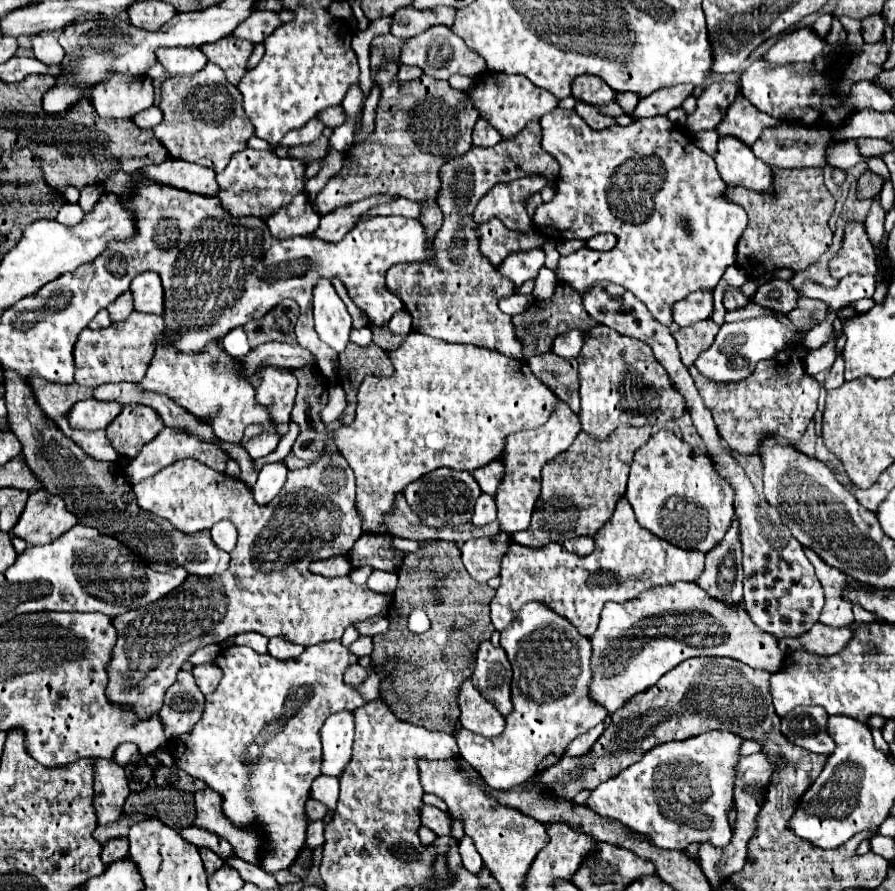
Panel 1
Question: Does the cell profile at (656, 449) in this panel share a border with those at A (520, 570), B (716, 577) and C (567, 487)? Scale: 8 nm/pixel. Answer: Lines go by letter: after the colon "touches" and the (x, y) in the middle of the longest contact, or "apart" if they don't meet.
A: touches (658, 535)
B: touches (723, 535)
C: touches (632, 461)

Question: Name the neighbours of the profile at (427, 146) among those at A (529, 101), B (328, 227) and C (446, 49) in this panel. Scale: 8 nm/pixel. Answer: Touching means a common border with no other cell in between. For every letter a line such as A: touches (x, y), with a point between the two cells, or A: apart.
A: touches (470, 105)
B: touches (361, 199)
C: touches (435, 78)

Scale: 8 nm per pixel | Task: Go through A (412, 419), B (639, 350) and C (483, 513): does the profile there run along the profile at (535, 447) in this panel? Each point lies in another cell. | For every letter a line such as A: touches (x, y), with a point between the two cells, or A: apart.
A: touches (528, 428)
B: touches (579, 422)
C: touches (496, 506)

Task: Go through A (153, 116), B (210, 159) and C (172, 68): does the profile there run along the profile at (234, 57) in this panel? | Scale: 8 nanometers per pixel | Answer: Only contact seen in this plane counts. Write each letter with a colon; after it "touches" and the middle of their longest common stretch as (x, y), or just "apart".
A: apart
B: touches (223, 73)
C: touches (204, 54)

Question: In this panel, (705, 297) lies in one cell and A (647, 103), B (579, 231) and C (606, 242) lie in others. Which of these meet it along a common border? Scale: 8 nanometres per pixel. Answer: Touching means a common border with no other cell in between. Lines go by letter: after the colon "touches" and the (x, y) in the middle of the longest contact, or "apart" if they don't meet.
A: apart
B: touches (683, 298)
C: apart

